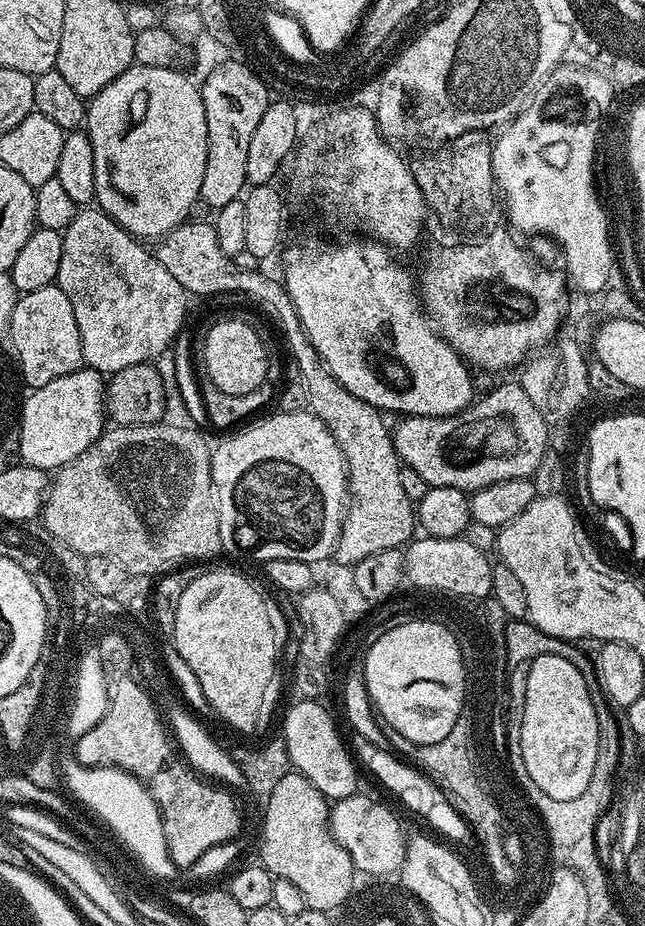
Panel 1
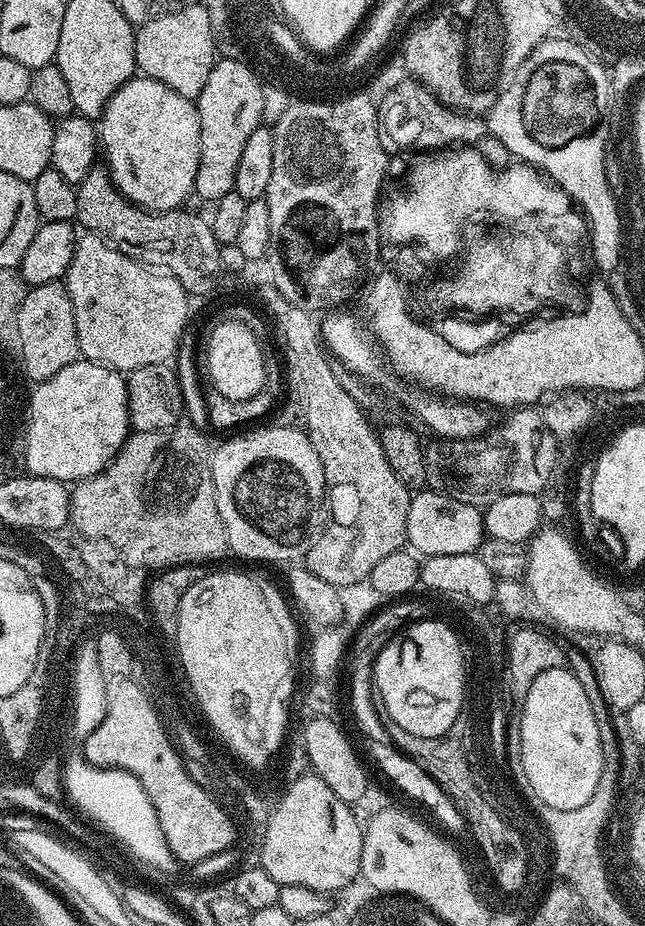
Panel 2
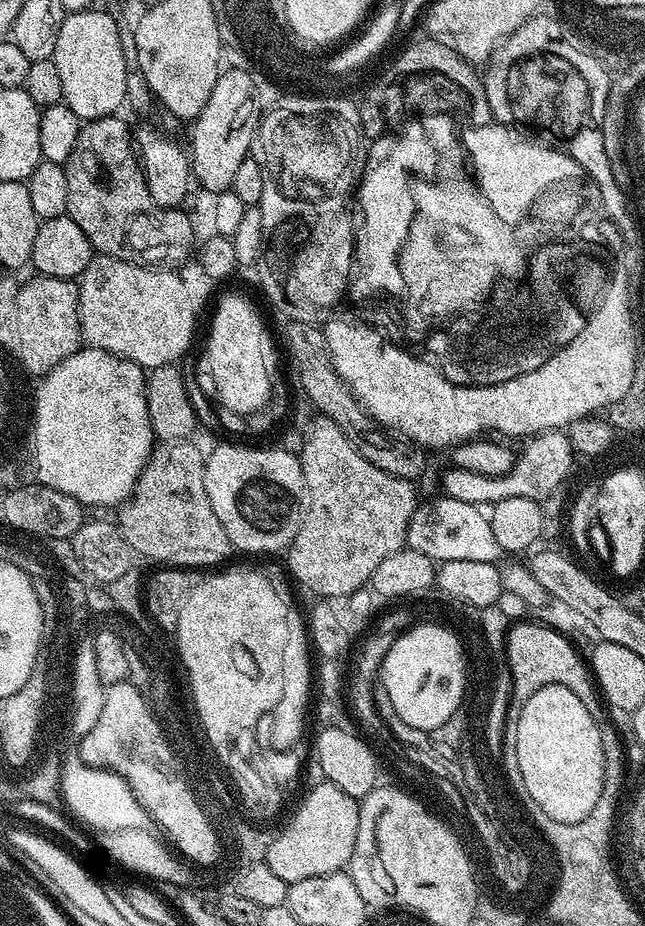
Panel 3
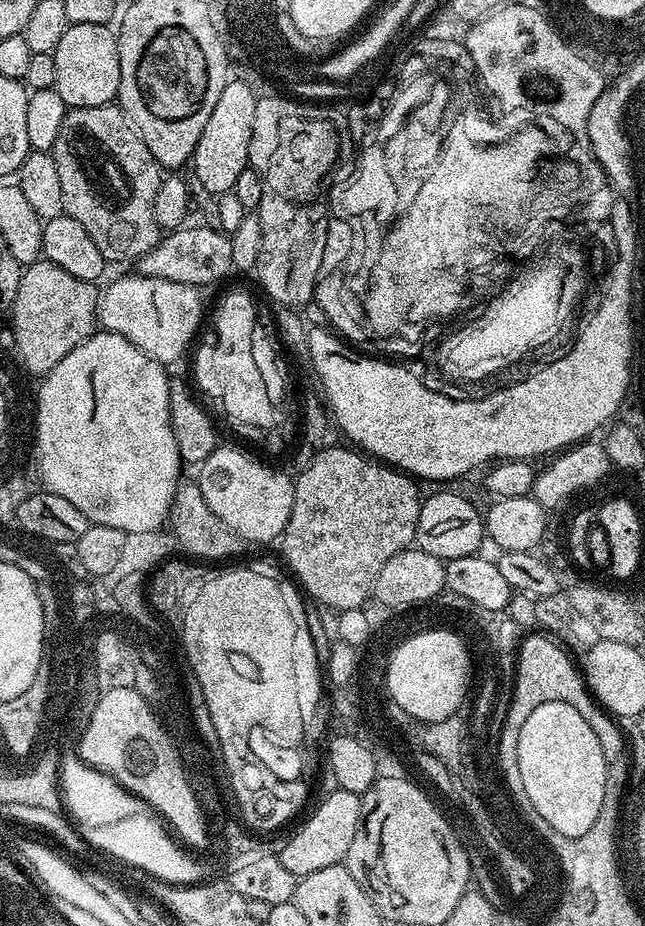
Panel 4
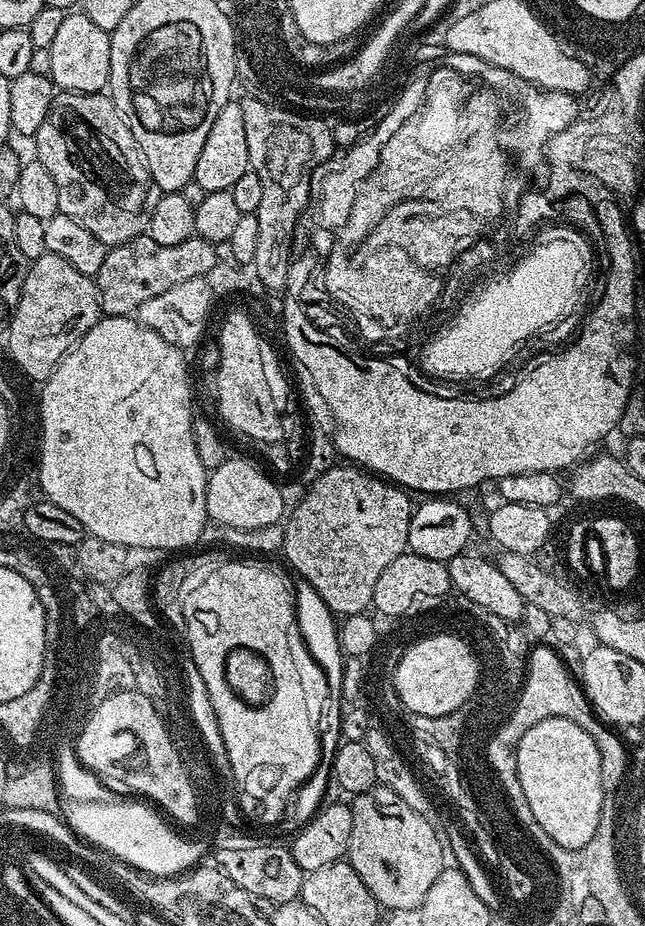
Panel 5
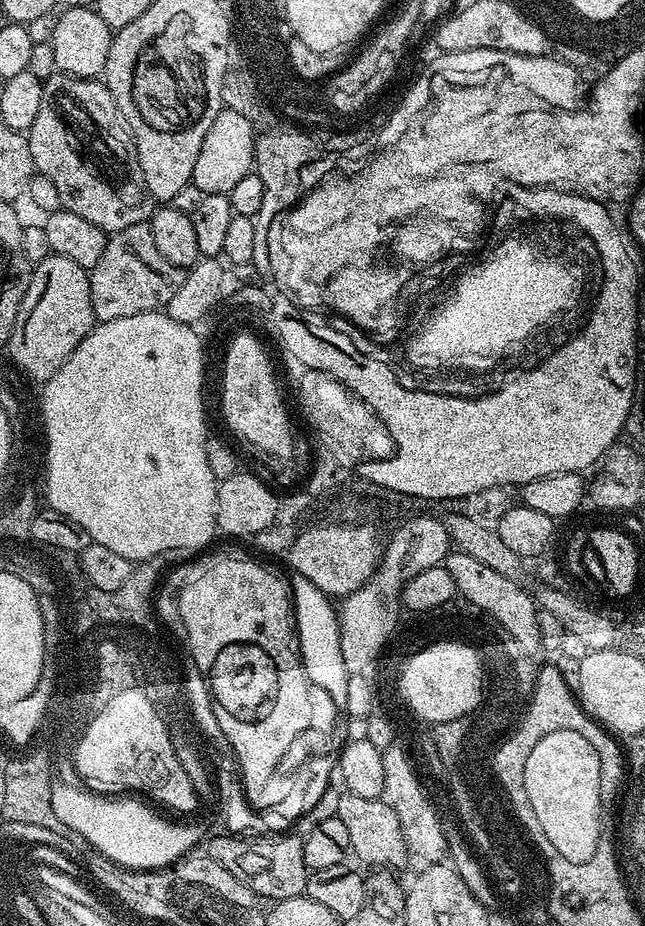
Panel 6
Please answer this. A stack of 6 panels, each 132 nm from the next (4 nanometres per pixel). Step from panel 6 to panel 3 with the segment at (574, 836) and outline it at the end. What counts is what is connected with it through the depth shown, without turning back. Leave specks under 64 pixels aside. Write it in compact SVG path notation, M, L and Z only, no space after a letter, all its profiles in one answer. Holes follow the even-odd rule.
M547 684L530 696L526 706L522 706L522 714L518 714L516 757L518 770L522 770L522 781L526 782L534 802L542 806L542 814L557 822L573 824L582 822L582 818L594 810L594 802L598 802L604 780L602 741L594 718L590 718L590 710L582 706L582 698L578 698L574 690L566 690L566 686L561 684Z

